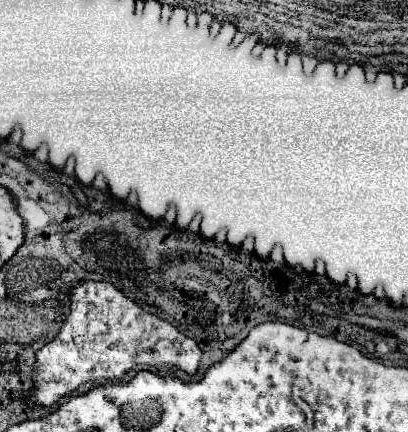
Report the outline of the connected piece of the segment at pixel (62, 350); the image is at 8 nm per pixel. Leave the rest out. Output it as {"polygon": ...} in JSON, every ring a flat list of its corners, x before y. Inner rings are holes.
{"polygon":[[81,282,71,292,71,314,53,342,35,354,37,388,27,398,29,404,51,406,59,396,67,396,87,382,119,380,127,370,171,364,187,374,195,374,201,350,197,342,173,324,141,310,131,298,109,282]]}

